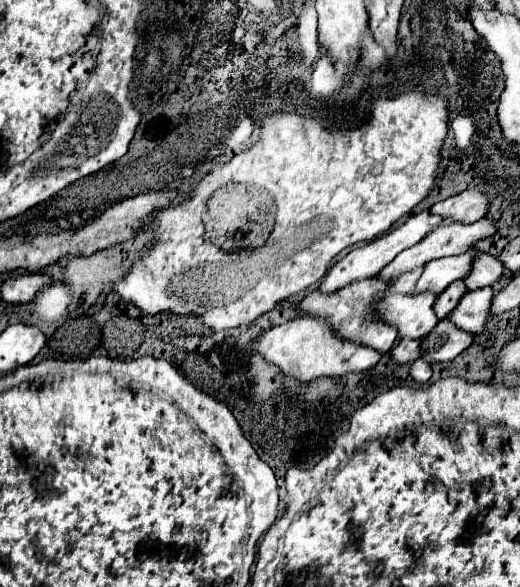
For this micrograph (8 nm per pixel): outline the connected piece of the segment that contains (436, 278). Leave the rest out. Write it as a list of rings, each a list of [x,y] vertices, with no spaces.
[[[466,252],[462,256],[454,258],[438,258],[426,264],[418,284],[416,292],[432,290],[436,294],[442,294],[454,280],[462,280],[472,270],[472,262],[476,258],[476,252]]]

